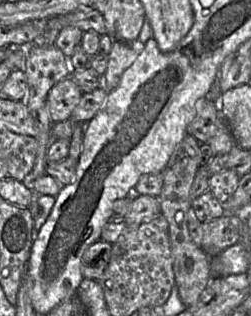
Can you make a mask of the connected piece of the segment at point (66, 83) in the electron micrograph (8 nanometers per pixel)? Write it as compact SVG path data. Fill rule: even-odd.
M70 76L55 84L46 102L51 121L56 123L70 120L82 95L83 91Z

